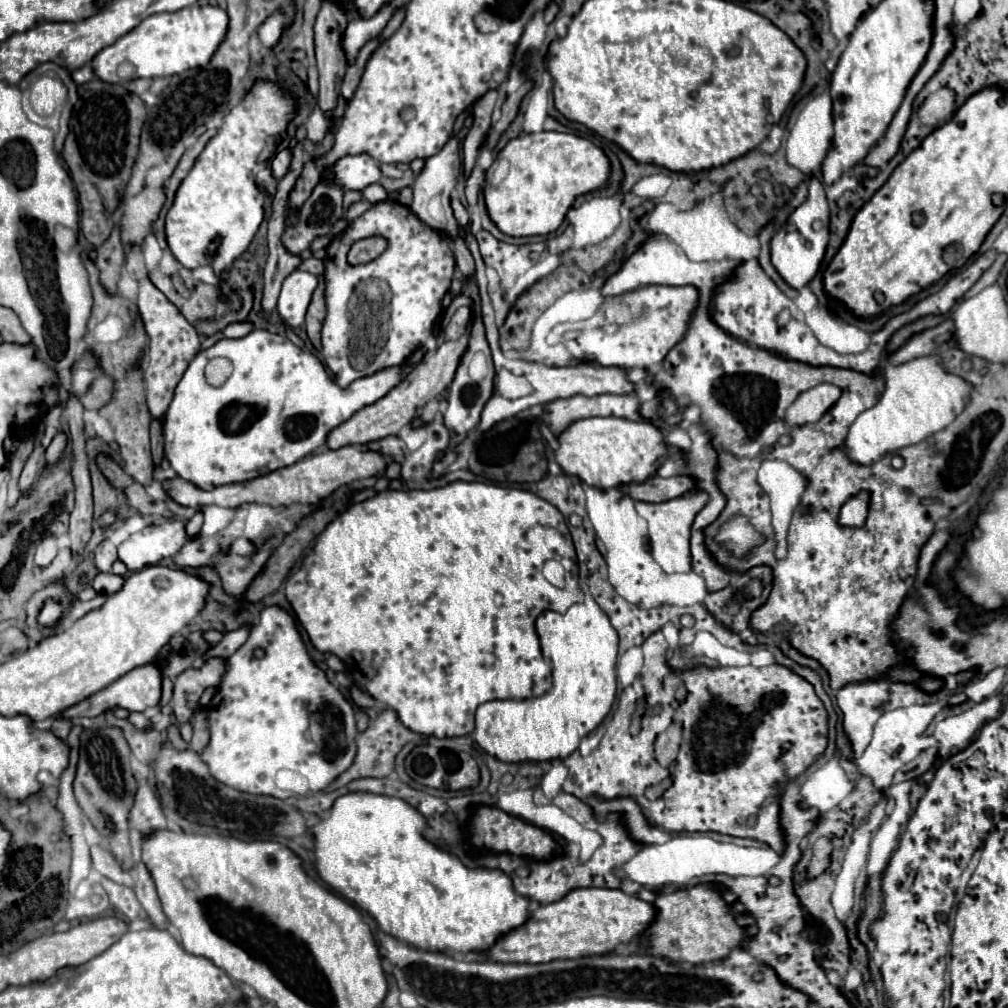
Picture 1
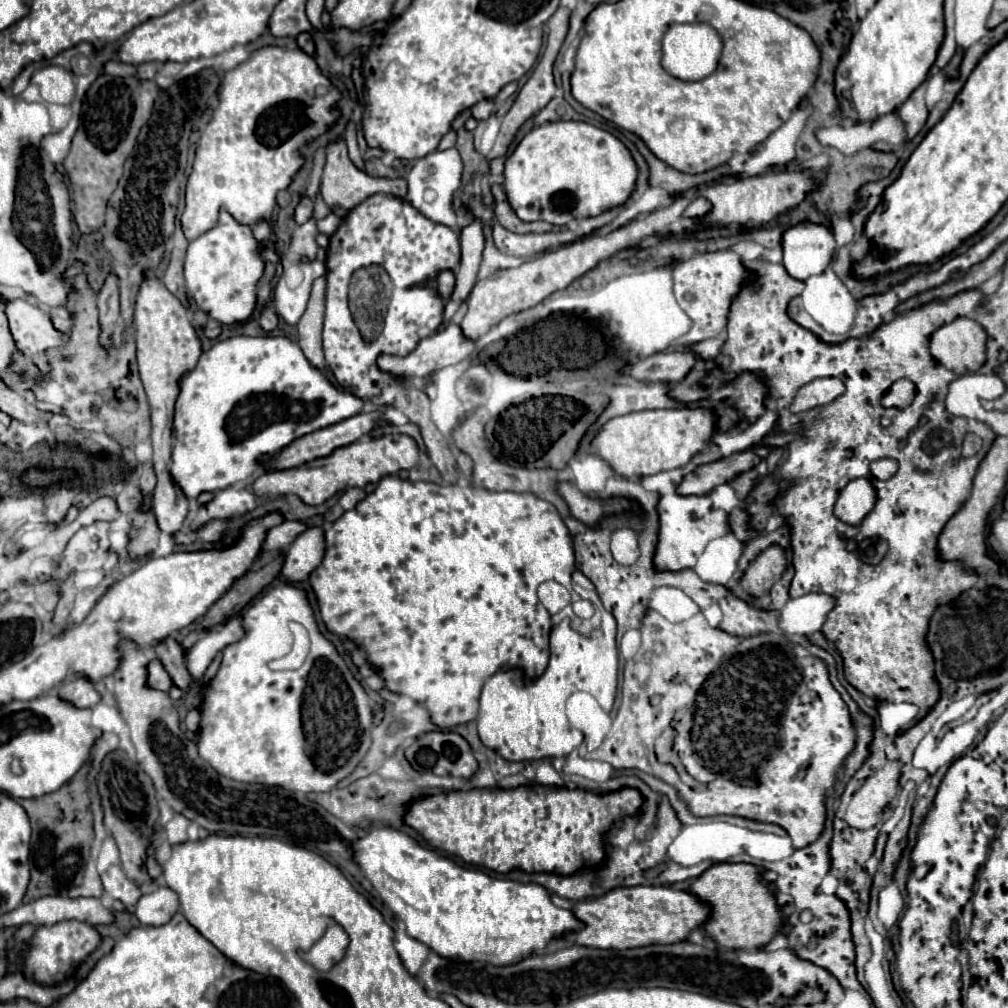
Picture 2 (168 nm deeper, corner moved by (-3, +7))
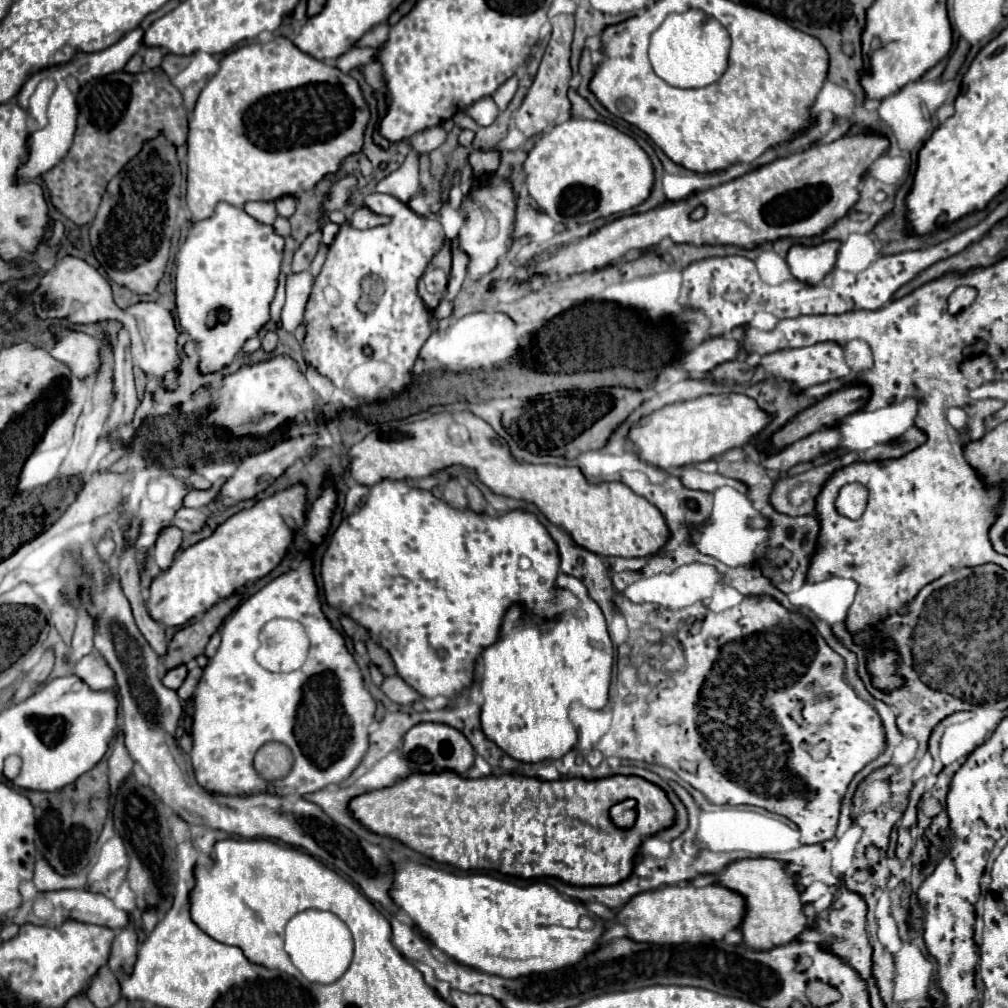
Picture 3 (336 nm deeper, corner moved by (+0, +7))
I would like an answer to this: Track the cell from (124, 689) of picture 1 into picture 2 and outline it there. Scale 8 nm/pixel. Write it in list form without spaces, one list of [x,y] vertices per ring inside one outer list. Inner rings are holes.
[[[152,660],[148,664],[148,684],[152,684],[152,688],[166,692],[172,686],[172,680],[168,676],[168,672],[164,670],[164,666],[160,664],[160,660]]]

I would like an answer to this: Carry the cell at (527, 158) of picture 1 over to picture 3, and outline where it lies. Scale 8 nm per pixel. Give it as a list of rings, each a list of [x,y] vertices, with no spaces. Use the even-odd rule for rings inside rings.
[[[571,118],[545,132],[539,144],[535,144],[535,148],[529,152],[523,168],[527,174],[529,196],[537,202],[541,212],[563,224],[569,218],[583,224],[593,222],[597,218],[609,218],[613,214],[627,212],[649,198],[655,180],[651,158],[631,136],[619,132],[617,128],[605,122],[585,118]]]

